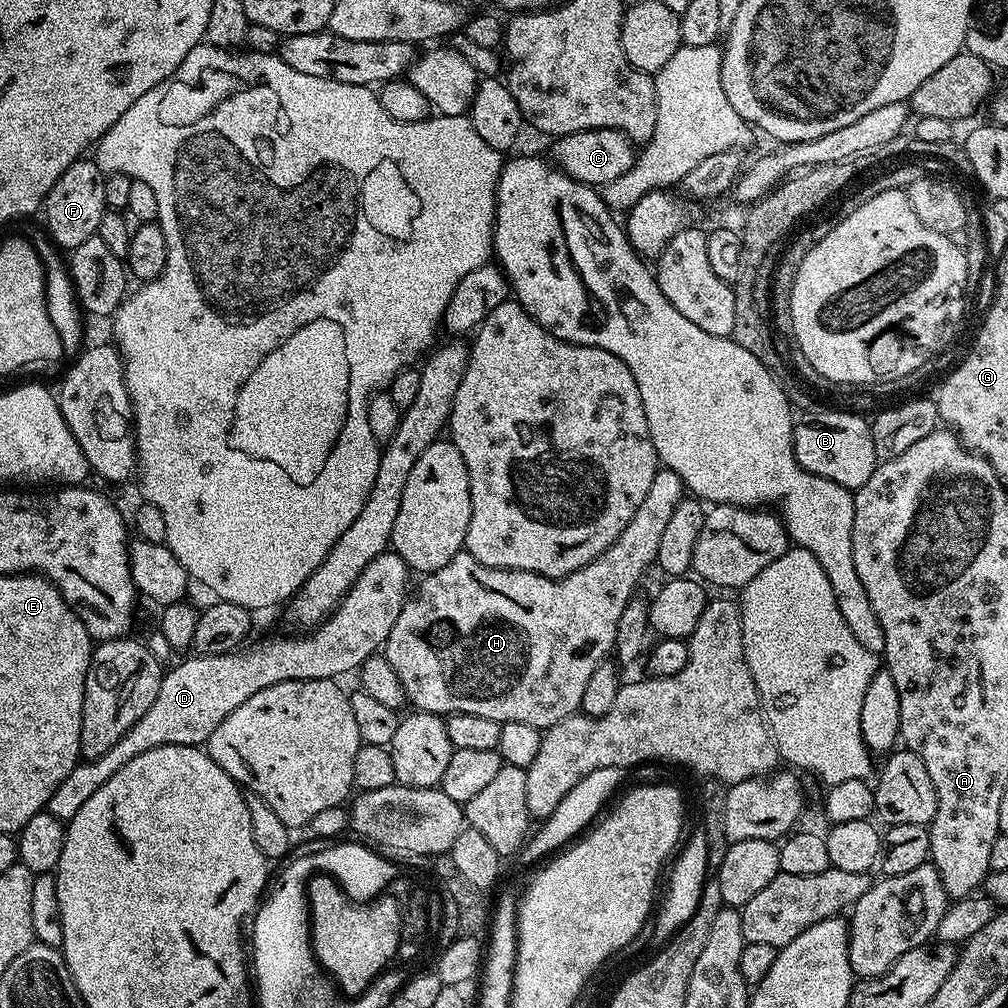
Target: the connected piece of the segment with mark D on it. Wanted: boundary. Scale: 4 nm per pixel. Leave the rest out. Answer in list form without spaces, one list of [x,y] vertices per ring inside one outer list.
[[[395,550],[383,552],[358,574],[327,620],[307,634],[272,636],[261,644],[249,643],[235,652],[209,656],[192,654],[189,660],[172,669],[169,667],[158,686],[158,695],[150,702],[150,710],[146,710],[106,754],[77,762],[74,770],[62,778],[58,790],[50,794],[46,810],[59,820],[72,820],[93,796],[94,790],[98,790],[102,782],[110,782],[126,762],[138,758],[138,754],[146,754],[146,750],[167,744],[203,745],[210,734],[218,730],[218,722],[222,722],[226,714],[238,710],[246,698],[254,698],[254,694],[266,690],[266,686],[291,680],[336,680],[343,672],[355,673],[368,656],[377,655],[388,641],[410,592],[408,576],[409,566]]]

